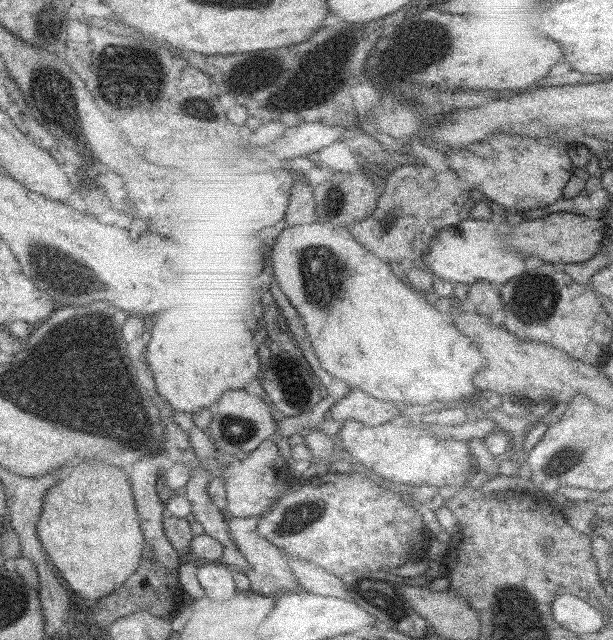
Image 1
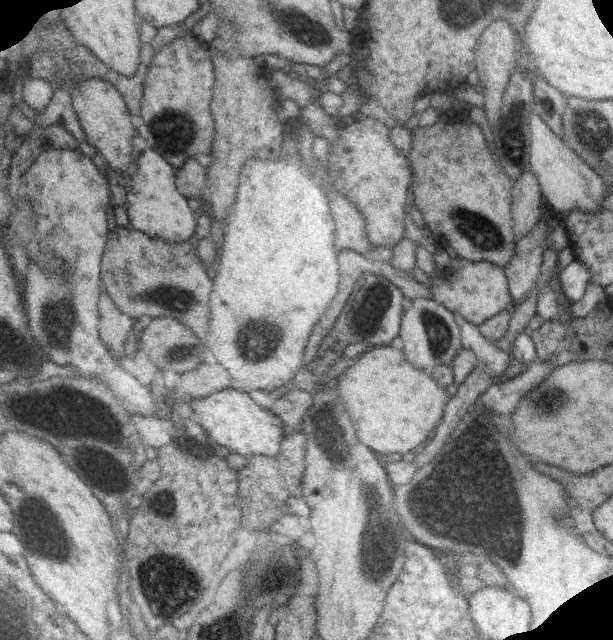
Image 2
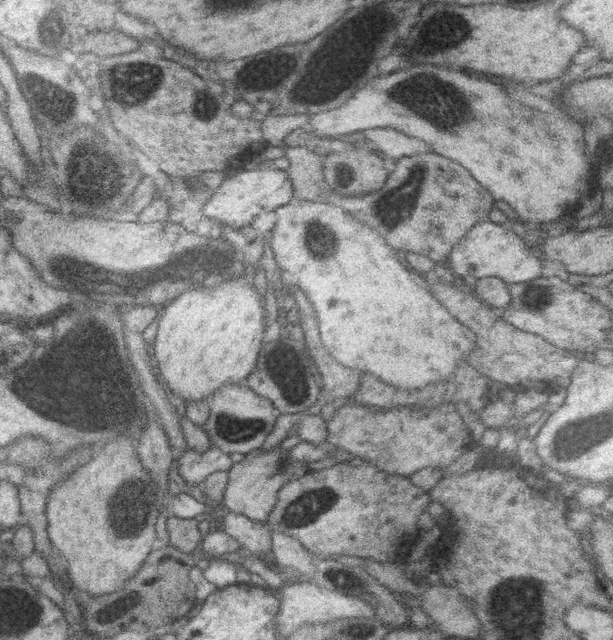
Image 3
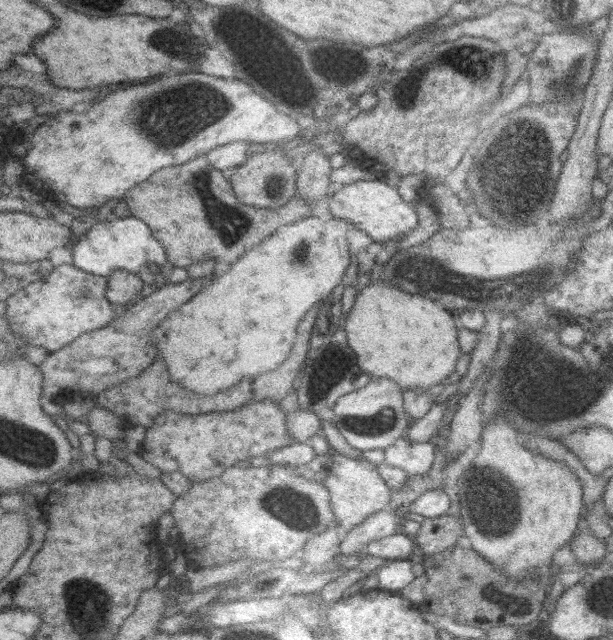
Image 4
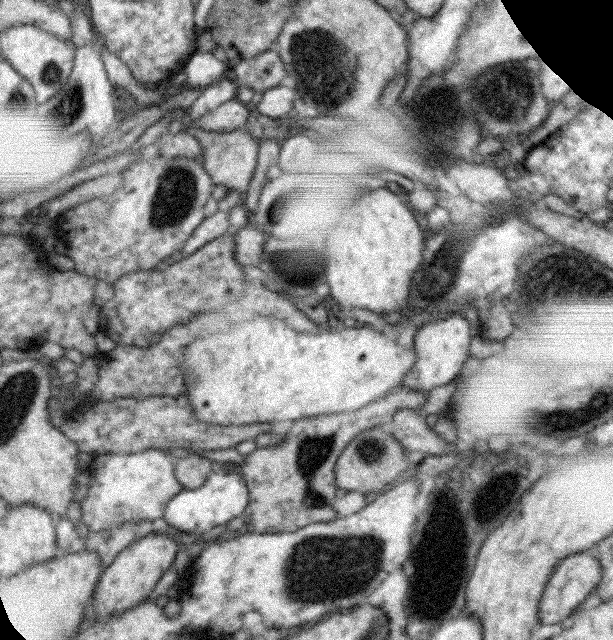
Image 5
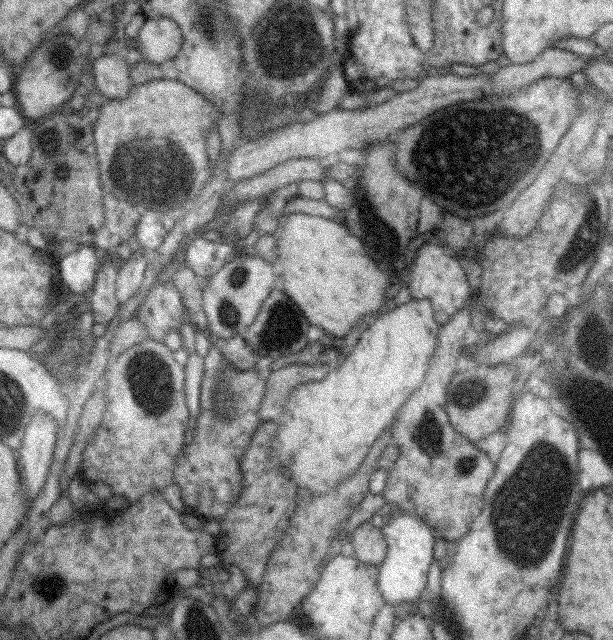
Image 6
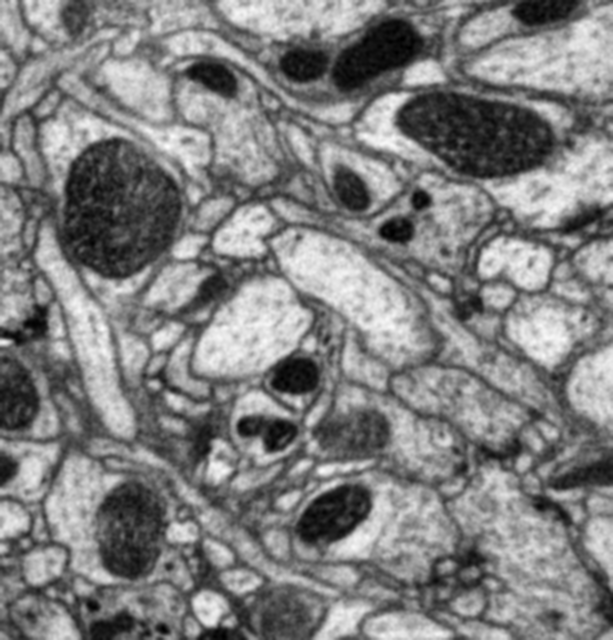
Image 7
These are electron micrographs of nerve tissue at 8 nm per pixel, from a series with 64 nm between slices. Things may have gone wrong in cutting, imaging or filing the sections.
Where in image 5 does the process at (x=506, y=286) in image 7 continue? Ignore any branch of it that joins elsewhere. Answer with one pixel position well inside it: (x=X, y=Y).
(x=192, y=471)

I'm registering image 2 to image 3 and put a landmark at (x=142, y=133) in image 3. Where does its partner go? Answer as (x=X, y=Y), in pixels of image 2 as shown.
(x=208, y=551)

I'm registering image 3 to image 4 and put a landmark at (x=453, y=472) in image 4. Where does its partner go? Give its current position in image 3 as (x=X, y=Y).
(x=164, y=476)

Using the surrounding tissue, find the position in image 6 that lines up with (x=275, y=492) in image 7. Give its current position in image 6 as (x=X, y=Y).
(x=180, y=322)

